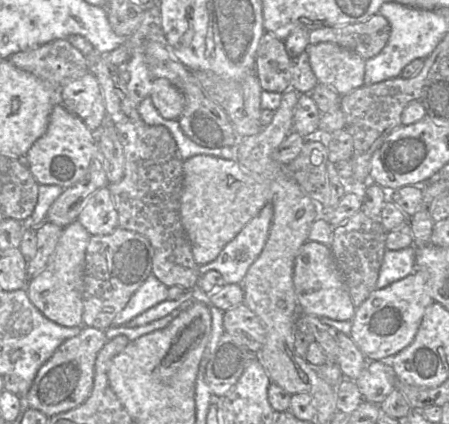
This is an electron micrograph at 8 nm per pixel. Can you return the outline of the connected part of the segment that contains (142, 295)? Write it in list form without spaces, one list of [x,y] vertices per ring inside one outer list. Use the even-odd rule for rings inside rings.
[[[154,274],[134,292],[126,306],[115,316],[112,326],[123,326],[128,321],[168,299],[168,287]]]

